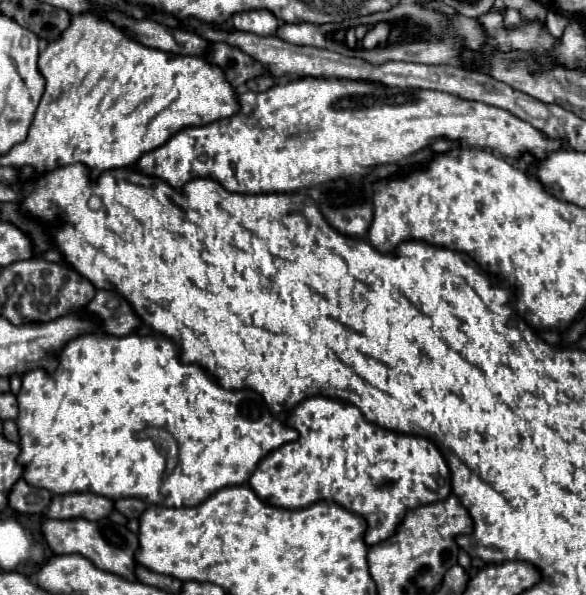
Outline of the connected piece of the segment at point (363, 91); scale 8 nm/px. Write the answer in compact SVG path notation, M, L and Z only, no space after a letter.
M302 77L276 83L264 93L244 91L238 99L240 111L236 115L182 129L162 147L144 153L136 169L168 181L174 189L198 175L214 177L228 191L256 195L292 193L322 187L326 181L364 177L378 165L398 163L398 159L408 159L414 151L446 139L490 149L510 161L518 161L522 151L550 155L550 151L568 149L566 143L546 139L536 127L506 109L430 89Z

